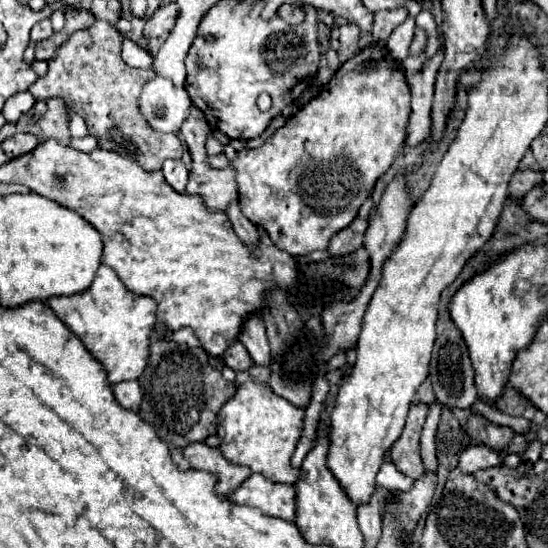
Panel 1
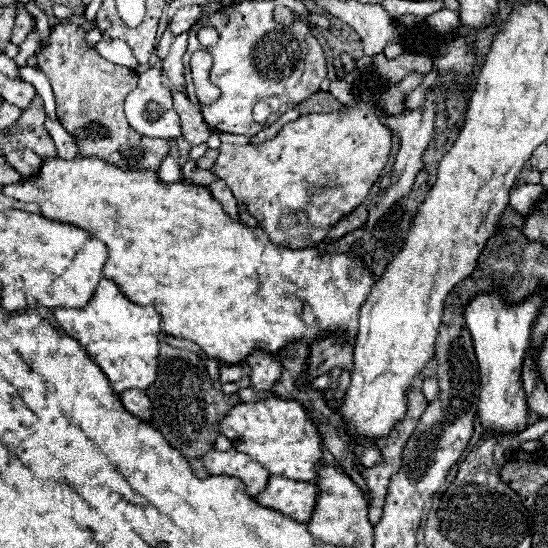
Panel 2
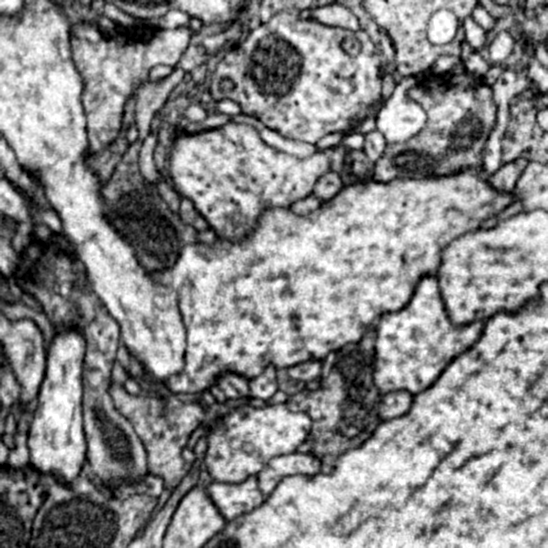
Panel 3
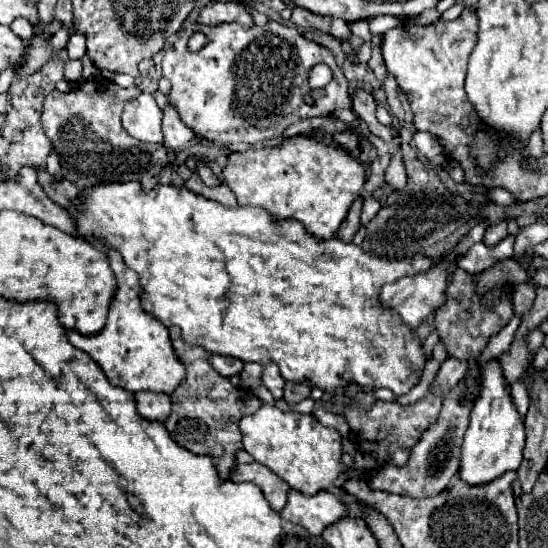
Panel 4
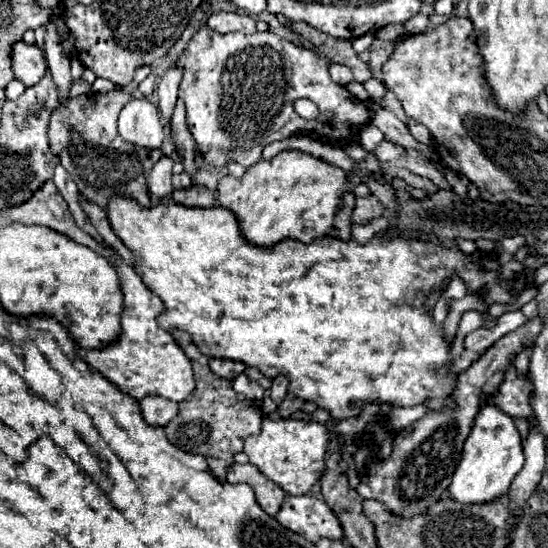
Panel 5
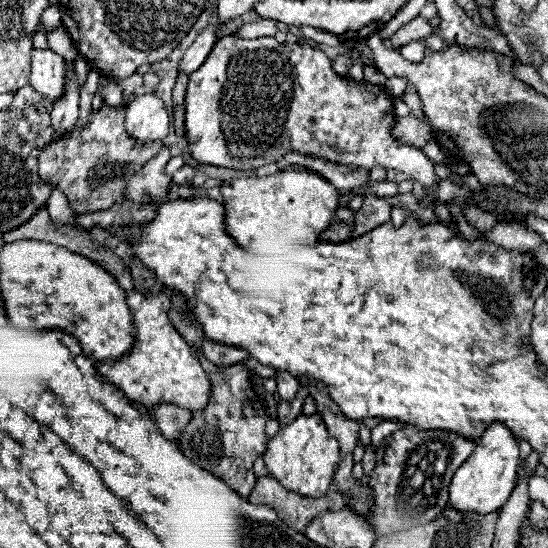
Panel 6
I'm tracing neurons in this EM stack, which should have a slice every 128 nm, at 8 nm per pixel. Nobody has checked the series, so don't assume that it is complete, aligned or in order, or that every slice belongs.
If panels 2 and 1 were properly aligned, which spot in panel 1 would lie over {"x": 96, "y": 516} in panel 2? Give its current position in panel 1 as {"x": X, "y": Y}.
{"x": 95, "y": 510}

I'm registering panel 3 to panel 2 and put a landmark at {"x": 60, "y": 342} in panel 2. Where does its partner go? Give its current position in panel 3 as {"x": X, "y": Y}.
{"x": 483, "y": 345}

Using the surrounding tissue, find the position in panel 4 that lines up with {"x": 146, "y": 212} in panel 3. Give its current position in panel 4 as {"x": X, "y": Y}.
{"x": 400, "y": 218}

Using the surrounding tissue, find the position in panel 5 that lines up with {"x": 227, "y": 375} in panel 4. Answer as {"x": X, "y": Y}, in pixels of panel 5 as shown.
{"x": 229, "y": 378}

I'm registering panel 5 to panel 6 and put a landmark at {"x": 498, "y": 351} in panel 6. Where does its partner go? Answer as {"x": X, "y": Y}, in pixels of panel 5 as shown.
{"x": 501, "y": 337}

